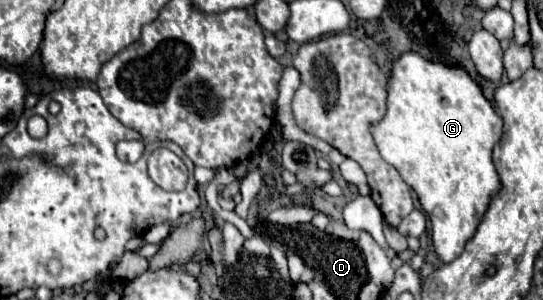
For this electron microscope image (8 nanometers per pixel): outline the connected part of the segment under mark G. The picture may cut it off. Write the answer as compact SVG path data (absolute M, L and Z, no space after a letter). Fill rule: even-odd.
M410 51L396 63L388 81L388 111L384 119L372 125L372 135L384 161L388 161L402 179L416 191L422 209L432 223L432 245L442 263L454 261L466 241L476 233L492 197L500 191L502 183L492 163L492 149L500 141L502 121L490 101L482 95L480 87L460 67L448 67L436 61L426 61L422 55Z

